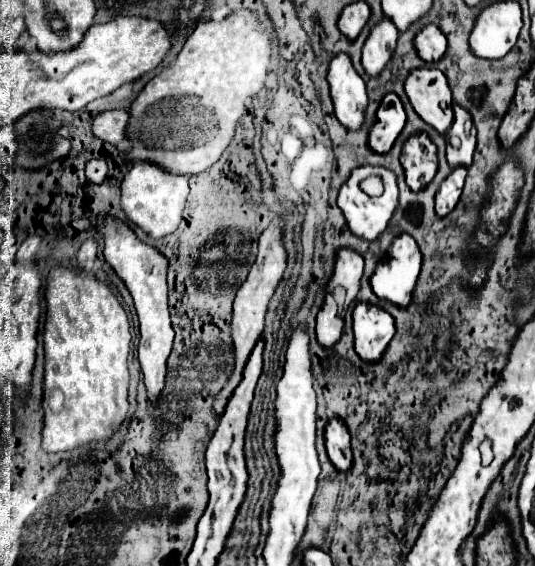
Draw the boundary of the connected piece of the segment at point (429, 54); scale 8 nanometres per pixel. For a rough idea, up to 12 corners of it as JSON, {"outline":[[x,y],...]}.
{"outline":[[436,25],[424,27],[414,41],[426,63],[446,53],[446,37]]}

